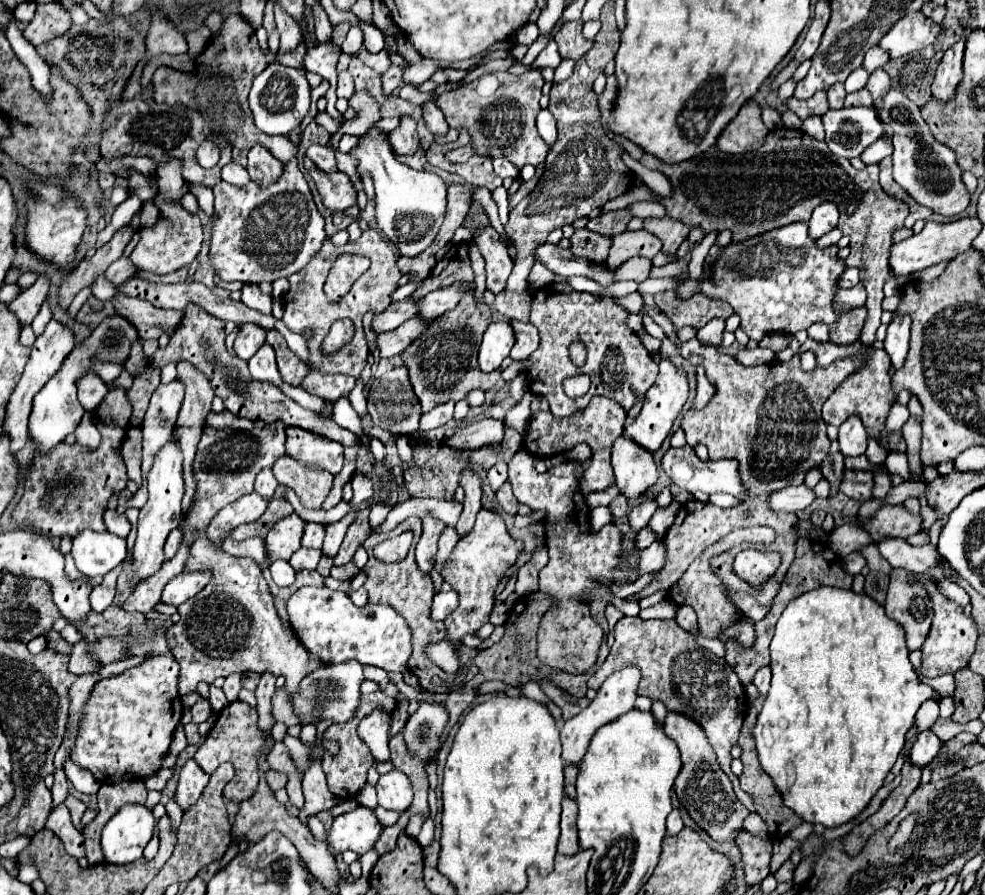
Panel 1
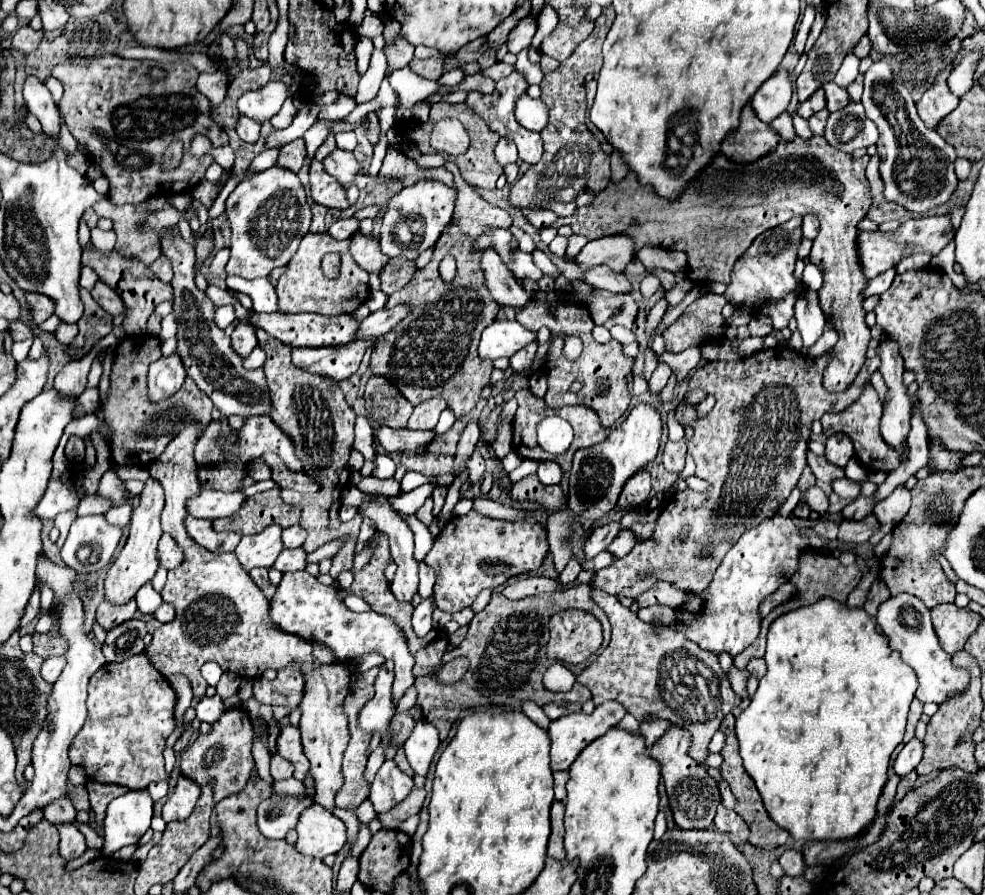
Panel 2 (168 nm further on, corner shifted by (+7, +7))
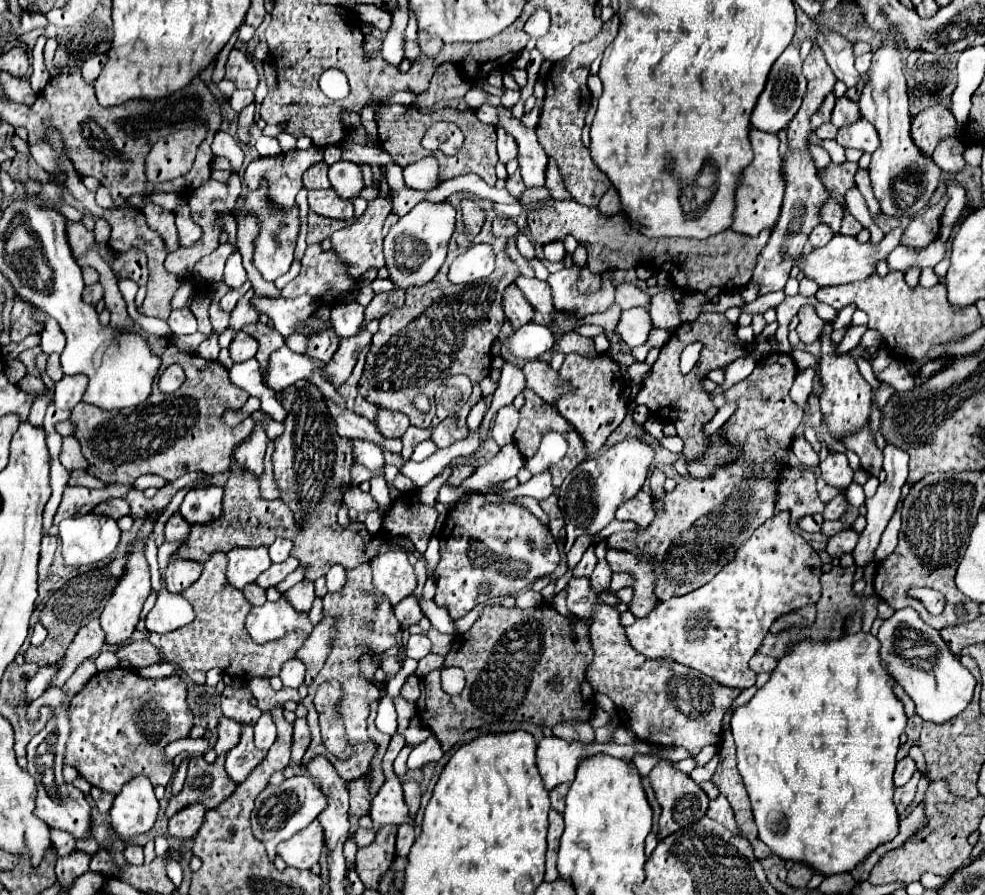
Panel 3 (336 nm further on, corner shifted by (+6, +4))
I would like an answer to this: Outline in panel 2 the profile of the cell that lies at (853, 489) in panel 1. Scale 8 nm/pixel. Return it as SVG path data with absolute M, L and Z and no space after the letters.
M807 452L807 462L809 462L809 468L813 470L813 474L817 476L817 480L835 482L835 480L845 478L845 468L841 468L841 466L829 466L831 462L827 462L825 456L815 456L815 454Z

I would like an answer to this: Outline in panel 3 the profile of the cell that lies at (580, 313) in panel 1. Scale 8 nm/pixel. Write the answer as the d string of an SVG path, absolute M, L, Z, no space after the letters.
M578 353L566 355L566 361L562 369L558 371L562 379L570 381L574 389L578 389L572 395L564 395L556 403L556 411L580 433L584 441L584 449L588 455L594 455L608 439L608 435L624 421L628 405L624 403L624 381L622 381L622 369L618 363L606 359L606 357L582 357Z

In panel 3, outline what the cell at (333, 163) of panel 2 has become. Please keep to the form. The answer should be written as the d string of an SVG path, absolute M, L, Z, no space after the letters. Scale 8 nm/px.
M336 161L330 167L330 183L332 183L332 189L336 191L336 195L340 199L348 199L348 201L358 197L360 191L364 189L360 167L354 163L348 163L348 161Z

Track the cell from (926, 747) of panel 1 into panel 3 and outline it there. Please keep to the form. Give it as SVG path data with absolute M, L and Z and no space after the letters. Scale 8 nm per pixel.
M904 757L902 761L898 761L896 771L894 771L894 785L896 787L906 785L910 781L910 777L912 777L914 771L916 771L916 763L914 763L912 757Z

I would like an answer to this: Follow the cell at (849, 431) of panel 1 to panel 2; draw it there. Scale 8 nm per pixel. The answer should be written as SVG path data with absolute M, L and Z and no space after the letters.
M833 434L827 438L827 452L825 458L835 466L847 466L849 458L853 456L853 442L847 434Z

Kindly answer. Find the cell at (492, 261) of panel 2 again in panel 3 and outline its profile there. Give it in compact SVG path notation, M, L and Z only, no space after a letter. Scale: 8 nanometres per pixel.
M510 285L504 293L504 313L512 325L512 329L520 329L526 323L534 321L534 307L526 301L522 291L516 285Z

